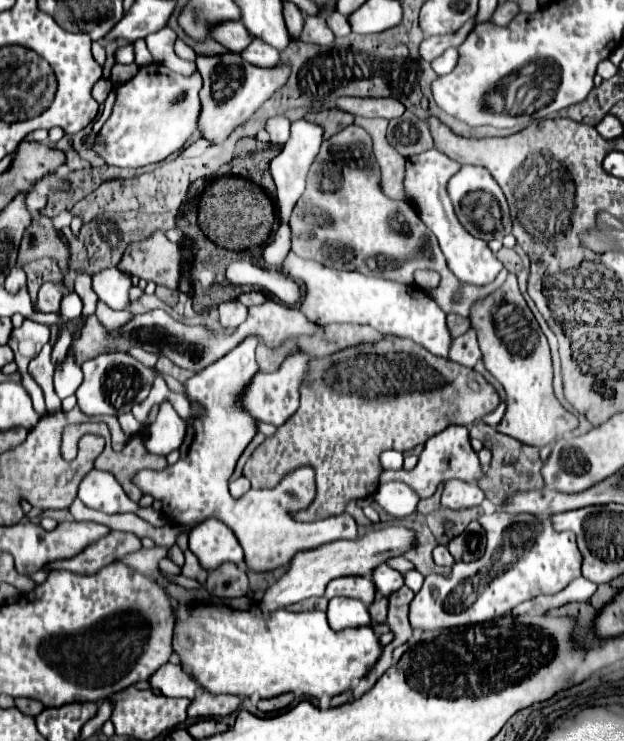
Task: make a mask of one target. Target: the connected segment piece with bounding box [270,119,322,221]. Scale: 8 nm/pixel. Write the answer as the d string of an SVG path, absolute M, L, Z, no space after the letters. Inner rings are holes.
M298 119L290 127L290 139L284 143L282 151L272 159L270 171L272 171L272 177L274 177L276 189L278 189L278 193L276 193L278 203L276 205L278 205L278 219L280 221L288 221L296 199L302 195L302 191L306 187L306 175L308 175L310 163L314 163L320 143L322 143L322 127L318 127L310 121Z

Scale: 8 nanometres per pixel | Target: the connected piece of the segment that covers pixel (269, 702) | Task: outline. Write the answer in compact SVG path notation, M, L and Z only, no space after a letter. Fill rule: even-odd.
M282 693L282 695L278 695L278 697L260 699L260 701L258 701L258 709L260 709L260 711L264 711L264 713L282 711L282 709L286 709L292 701L294 701L294 693Z

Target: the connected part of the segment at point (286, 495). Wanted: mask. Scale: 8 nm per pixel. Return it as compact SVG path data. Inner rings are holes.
M248 335L240 345L236 345L226 357L216 361L214 365L206 367L204 371L196 373L192 379L188 379L186 391L188 397L172 393L162 379L160 373L156 373L150 395L132 407L134 417L139 421L140 411L149 411L154 405L160 405L164 399L170 399L176 413L182 415L188 423L184 443L180 447L180 461L174 465L168 465L164 471L152 471L142 469L134 473L132 481L142 491L152 495L154 499L162 497L162 513L170 523L196 527L198 523L216 517L222 523L226 523L234 535L238 537L242 549L244 549L244 561L250 571L272 571L276 567L288 565L290 559L298 551L316 549L324 543L336 541L336 539L354 539L356 537L356 523L348 513L342 513L340 517L328 517L316 523L300 523L290 513L300 511L308 507L315 495L312 489L308 493L304 491L286 491L284 487L273 489L253 489L244 493L242 497L234 499L228 491L228 479L234 471L236 459L242 455L244 447L252 441L256 433L256 419L248 417L242 407L238 405L240 391L250 383L252 375L258 373L258 365L254 359L254 349L260 343L256 335ZM190 399L196 399L202 403L204 413L200 417L192 417L190 413Z

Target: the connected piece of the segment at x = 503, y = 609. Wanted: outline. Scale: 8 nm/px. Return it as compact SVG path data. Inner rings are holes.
M498 511L480 515L478 521L488 537L484 555L470 563L456 563L450 575L428 575L424 579L424 587L410 603L408 619L412 629L426 631L482 623L510 613L516 605L538 595L558 593L572 579L580 577L582 553L576 545L576 535L570 531L556 531L550 517L538 519L528 513L510 515Z

